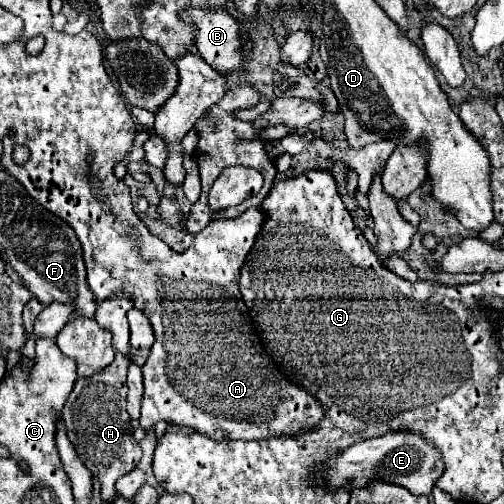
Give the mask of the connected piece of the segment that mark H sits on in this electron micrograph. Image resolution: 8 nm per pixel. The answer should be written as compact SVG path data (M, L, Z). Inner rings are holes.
M115 354L115 360L101 372L89 376L89 378L77 378L73 392L69 394L61 418L67 426L67 436L73 442L79 458L83 464L101 480L101 496L105 502L111 502L115 498L115 482L123 474L131 472L139 458L141 448L131 438L131 418L125 410L127 404L127 366L131 362L123 354Z

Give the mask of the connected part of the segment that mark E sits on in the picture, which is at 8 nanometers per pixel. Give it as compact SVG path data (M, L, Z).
M391 432L381 438L369 438L363 442L357 442L341 452L335 452L329 456L327 462L323 462L323 480L325 480L325 492L333 494L337 490L355 490L369 486L373 480L383 480L389 484L397 484L407 488L411 494L431 494L431 488L435 480L443 472L441 454L433 450L419 434L411 432Z

